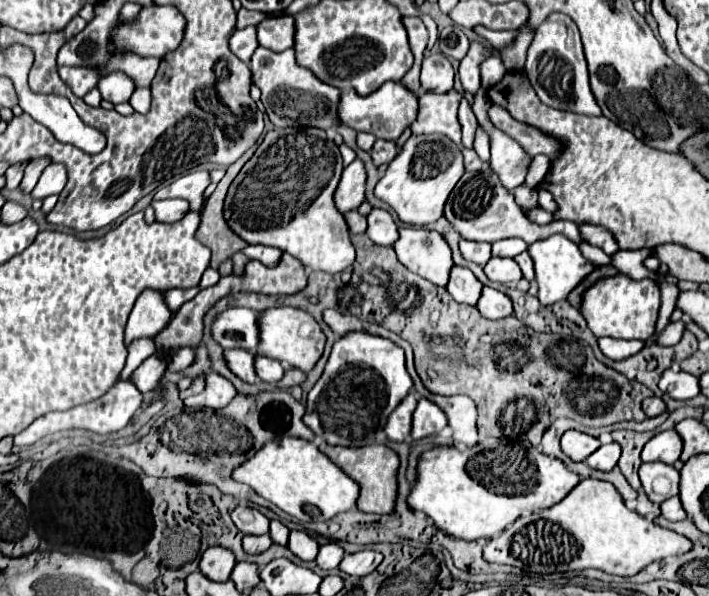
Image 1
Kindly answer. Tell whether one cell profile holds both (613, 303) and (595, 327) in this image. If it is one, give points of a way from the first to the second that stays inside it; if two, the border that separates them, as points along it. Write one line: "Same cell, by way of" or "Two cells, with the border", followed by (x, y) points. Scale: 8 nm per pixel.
Same cell, by way of (601, 313)

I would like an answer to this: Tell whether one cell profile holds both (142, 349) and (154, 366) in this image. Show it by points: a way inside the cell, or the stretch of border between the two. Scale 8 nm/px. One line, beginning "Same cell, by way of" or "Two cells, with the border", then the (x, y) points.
Two cells, with the border (130, 378), (130, 375), (144, 360), (157, 352)

